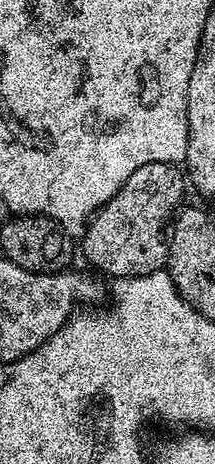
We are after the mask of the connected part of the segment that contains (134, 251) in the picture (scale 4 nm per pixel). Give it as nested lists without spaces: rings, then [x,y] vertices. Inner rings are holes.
[[[152,162],[135,168],[119,193],[89,219],[80,235],[80,253],[85,253],[92,269],[110,274],[113,280],[142,278],[162,269],[167,262],[167,227],[186,201],[185,186],[187,190],[187,178],[180,165]]]

